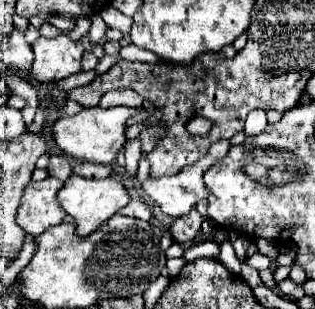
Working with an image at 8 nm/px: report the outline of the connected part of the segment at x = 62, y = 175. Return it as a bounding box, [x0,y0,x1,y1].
[47,154,73,182]

